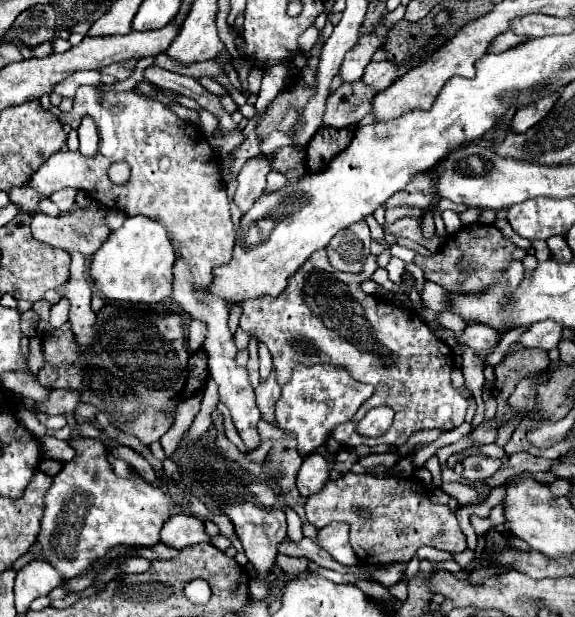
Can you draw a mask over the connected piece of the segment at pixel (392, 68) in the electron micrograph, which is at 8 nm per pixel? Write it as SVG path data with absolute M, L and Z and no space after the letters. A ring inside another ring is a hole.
M408 60L408 62L404 62L404 64L400 64L400 66L396 66L396 64L392 64L392 62L370 62L368 66L366 66L366 72L364 72L364 76L362 76L362 80L364 82L368 82L372 88L376 88L378 92L382 92L382 90L386 90L396 78L400 78L400 76L404 76L412 66L414 66L414 62L416 60Z

